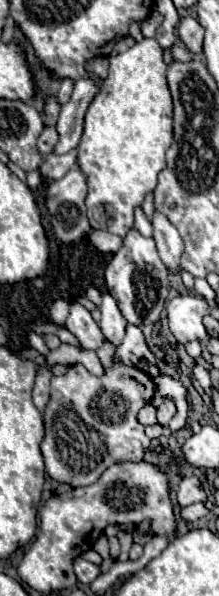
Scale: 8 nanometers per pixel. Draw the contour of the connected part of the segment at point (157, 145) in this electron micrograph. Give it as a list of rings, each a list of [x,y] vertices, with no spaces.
[[[144,38],[122,54],[110,56],[108,78],[92,100],[84,134],[78,146],[78,164],[88,180],[88,220],[92,228],[124,236],[134,226],[134,206],[142,204],[146,192],[156,188],[158,174],[166,168],[166,150],[172,142],[172,96],[166,82],[164,50],[154,38]]]

